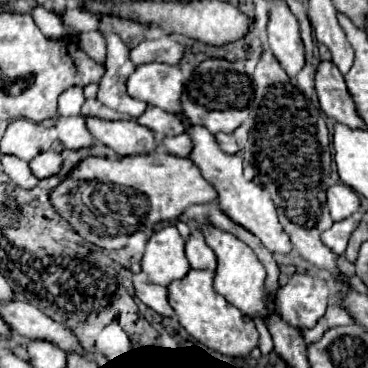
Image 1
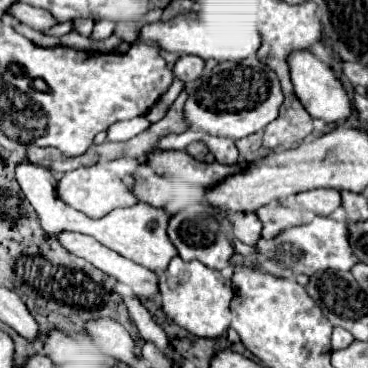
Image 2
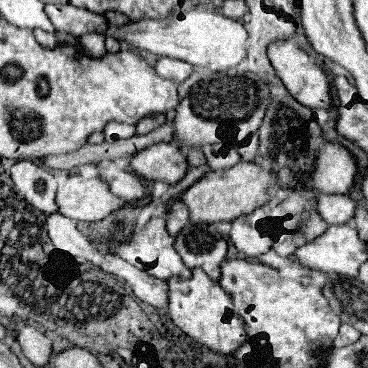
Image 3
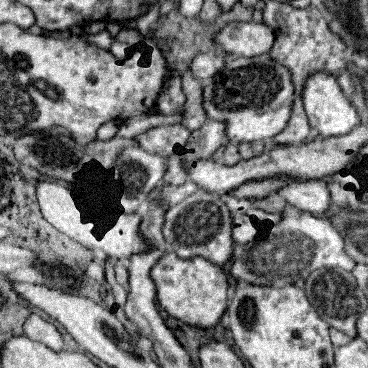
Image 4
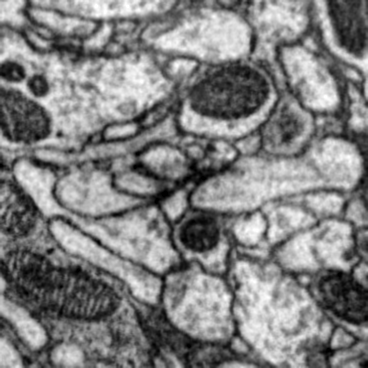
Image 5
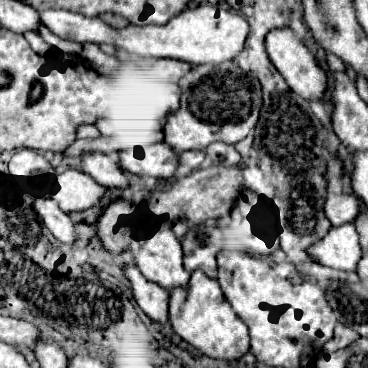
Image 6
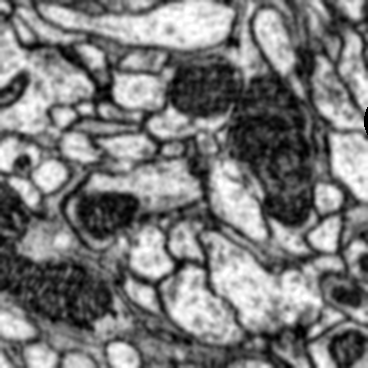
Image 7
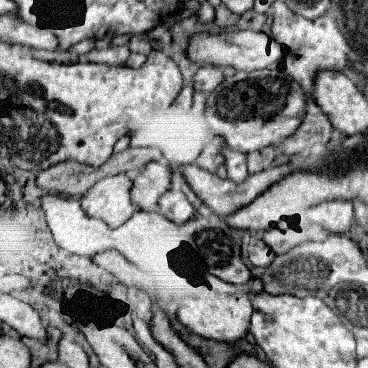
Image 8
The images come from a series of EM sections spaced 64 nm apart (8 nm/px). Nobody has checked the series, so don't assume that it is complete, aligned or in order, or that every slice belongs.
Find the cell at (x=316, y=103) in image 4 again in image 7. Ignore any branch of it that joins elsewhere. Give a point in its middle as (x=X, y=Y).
(x=270, y=28)

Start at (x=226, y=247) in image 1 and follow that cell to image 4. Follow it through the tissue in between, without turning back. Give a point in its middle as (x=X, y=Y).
(x=286, y=342)

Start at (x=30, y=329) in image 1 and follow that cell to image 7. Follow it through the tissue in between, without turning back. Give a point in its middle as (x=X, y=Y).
(x=8, y=327)

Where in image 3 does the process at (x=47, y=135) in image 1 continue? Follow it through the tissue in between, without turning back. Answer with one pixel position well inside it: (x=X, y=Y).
(x=36, y=182)

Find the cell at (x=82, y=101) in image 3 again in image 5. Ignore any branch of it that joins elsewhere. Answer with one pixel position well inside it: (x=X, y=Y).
(x=52, y=100)

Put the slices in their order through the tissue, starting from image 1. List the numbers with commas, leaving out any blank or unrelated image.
1, 7, 6, 3, 5, 2, 8, 4

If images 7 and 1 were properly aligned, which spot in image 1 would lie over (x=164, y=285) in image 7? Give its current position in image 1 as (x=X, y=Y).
(x=172, y=283)

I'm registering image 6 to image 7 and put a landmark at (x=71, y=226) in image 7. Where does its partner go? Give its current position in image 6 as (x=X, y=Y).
(x=86, y=240)

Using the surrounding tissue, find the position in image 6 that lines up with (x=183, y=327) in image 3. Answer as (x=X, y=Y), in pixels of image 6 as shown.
(x=180, y=330)

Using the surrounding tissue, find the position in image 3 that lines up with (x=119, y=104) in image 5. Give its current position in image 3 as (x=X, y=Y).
(x=121, y=103)

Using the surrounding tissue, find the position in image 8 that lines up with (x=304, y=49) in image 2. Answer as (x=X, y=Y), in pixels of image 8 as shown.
(x=320, y=60)

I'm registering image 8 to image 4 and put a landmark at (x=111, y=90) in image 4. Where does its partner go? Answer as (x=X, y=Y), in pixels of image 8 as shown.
(x=126, y=101)

